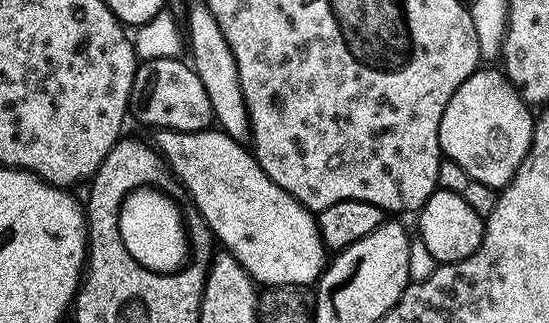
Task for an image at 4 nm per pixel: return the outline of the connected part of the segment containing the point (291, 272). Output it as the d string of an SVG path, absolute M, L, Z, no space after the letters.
M207 129L196 132L178 132L169 130L157 130L155 132L154 146L157 151L164 157L169 169L182 186L188 191L188 199L191 206L195 207L199 218L208 222L207 230L218 240L219 246L223 250L228 251L236 260L247 269L248 274L252 276L257 284L263 285L268 289L278 287L286 287L289 289L304 289L307 283L315 284L323 274L326 266L326 248L322 240L320 240L320 231L316 228L316 215L309 211L307 207L303 207L297 199L290 193L286 193L286 189L282 189L278 185L274 185L274 181L270 181L270 177L266 177L266 173L258 165L255 154L245 144L234 141L225 131L219 129Z

